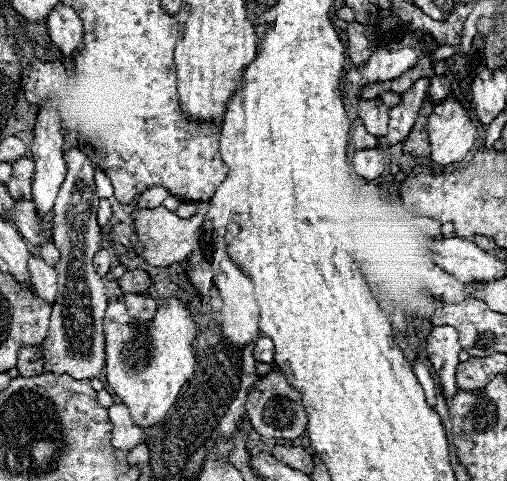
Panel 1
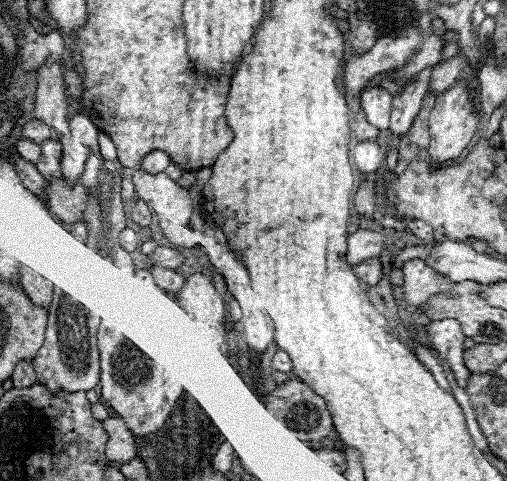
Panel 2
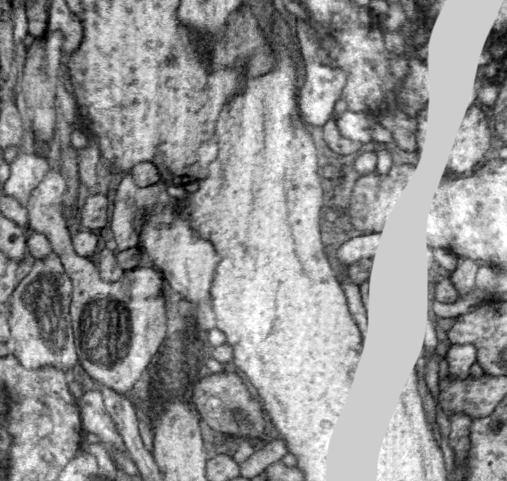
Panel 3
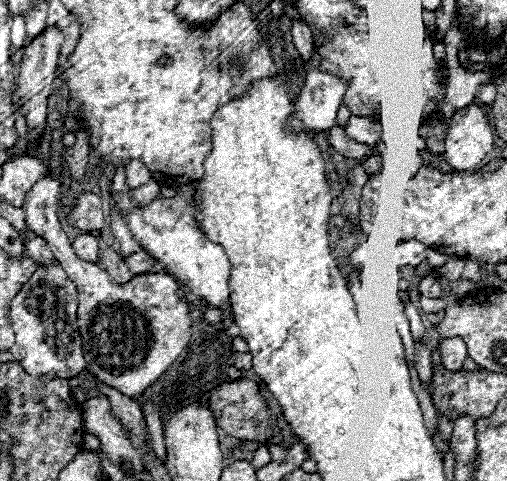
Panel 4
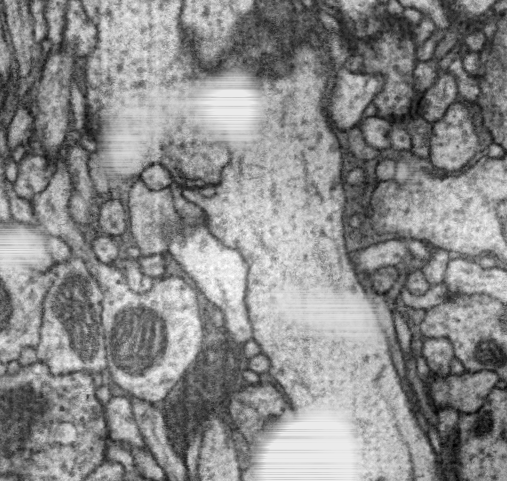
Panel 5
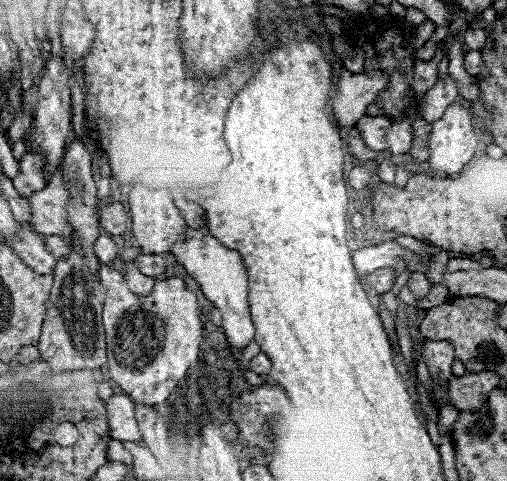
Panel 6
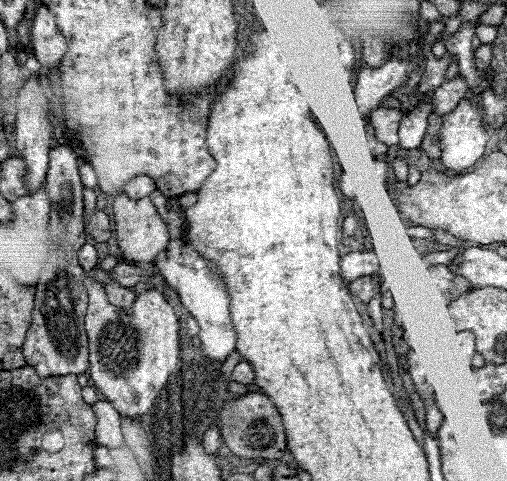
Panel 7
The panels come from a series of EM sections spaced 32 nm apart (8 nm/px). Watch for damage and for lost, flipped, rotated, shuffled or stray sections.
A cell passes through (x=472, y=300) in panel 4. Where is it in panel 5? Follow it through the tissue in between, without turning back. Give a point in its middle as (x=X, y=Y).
(x=473, y=323)

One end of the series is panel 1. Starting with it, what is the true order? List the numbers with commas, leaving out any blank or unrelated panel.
1, 2, 7, 6, 5, 3, 4

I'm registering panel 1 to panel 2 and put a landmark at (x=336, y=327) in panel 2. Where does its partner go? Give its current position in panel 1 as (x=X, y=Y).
(x=343, y=326)

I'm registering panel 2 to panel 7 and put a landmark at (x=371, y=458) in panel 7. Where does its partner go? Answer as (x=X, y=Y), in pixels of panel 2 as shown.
(x=423, y=427)

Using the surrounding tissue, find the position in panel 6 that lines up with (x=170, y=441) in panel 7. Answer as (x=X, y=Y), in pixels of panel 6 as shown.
(x=188, y=432)

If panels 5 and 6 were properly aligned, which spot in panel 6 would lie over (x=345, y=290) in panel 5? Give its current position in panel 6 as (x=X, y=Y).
(x=345, y=290)

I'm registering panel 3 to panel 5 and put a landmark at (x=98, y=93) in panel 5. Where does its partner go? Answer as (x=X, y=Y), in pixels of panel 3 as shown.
(x=86, y=90)

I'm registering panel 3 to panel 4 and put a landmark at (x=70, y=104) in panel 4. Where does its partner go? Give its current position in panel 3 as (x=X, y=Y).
(x=76, y=104)

